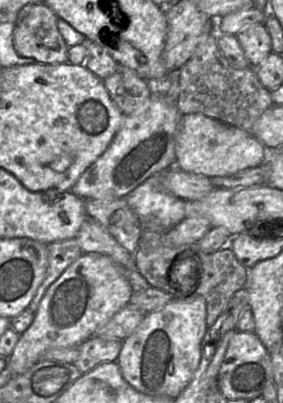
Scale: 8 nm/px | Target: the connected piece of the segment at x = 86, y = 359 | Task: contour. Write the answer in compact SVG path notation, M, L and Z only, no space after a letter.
M92 336L78 346L79 356L73 364L81 374L87 373L101 363L116 361L121 347L120 341Z

